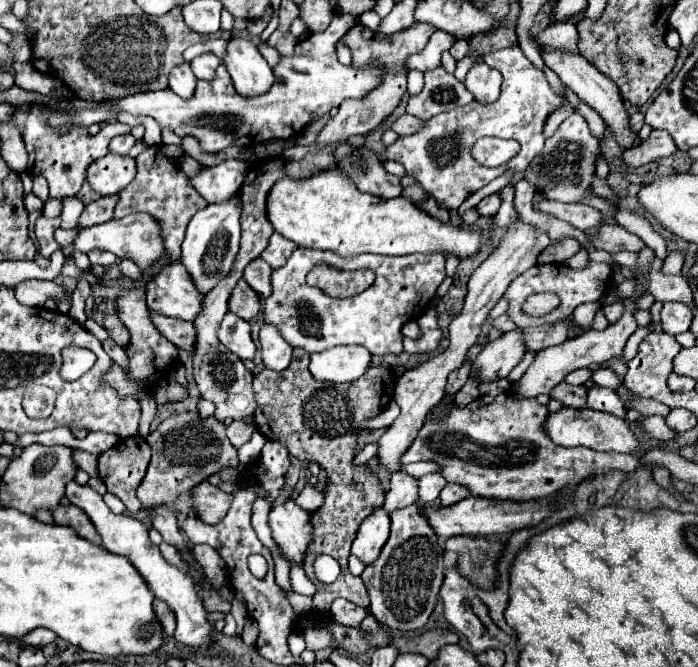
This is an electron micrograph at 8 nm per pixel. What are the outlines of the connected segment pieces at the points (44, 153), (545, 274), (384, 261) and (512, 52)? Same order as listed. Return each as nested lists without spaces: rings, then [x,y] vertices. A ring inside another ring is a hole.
[[[34,103],[32,107],[34,109],[30,109],[30,115],[26,119],[26,129],[22,135],[24,143],[26,143],[26,151],[30,155],[28,173],[44,175],[50,185],[50,197],[56,197],[56,199],[76,195],[84,183],[86,165],[90,165],[90,161],[96,161],[98,157],[104,157],[108,153],[108,143],[112,137],[130,133],[130,125],[124,125],[118,121],[104,125],[96,135],[90,135],[88,129],[80,127],[80,125],[72,125],[70,129],[66,129],[62,133],[46,121],[46,117],[42,113],[44,109],[38,103]]]
[[[588,261],[588,265],[584,269],[570,269],[564,263],[550,263],[550,265],[534,265],[530,267],[526,273],[522,273],[520,277],[516,277],[512,281],[512,285],[506,291],[506,299],[510,303],[508,315],[510,319],[518,325],[518,327],[530,327],[530,325],[544,325],[544,323],[554,323],[558,321],[558,317],[570,317],[570,313],[582,305],[582,303],[590,303],[590,301],[600,301],[602,295],[606,295],[612,287],[612,279],[610,279],[610,265],[608,263],[596,263],[596,261]],[[538,291],[550,291],[554,295],[558,295],[560,305],[550,311],[548,315],[542,317],[528,317],[522,311],[522,303],[526,301],[526,297],[538,293]]]
[[[298,247],[284,267],[272,273],[272,295],[264,299],[264,321],[280,329],[282,337],[292,345],[306,349],[308,353],[324,351],[336,345],[364,345],[372,355],[400,355],[402,353],[402,325],[416,319],[428,309],[428,301],[434,299],[438,285],[444,281],[444,253],[412,253],[402,257],[362,255],[356,259],[342,259],[330,251],[302,249]],[[316,263],[328,263],[330,267],[356,271],[372,269],[376,281],[362,293],[346,299],[334,299],[322,289],[306,285],[306,275]]]
[[[520,47],[490,51],[484,55],[484,63],[502,71],[504,81],[502,81],[502,95],[498,97],[498,101],[490,105],[478,105],[476,101],[472,101],[466,107],[438,113],[432,119],[428,119],[420,131],[398,137],[392,145],[384,149],[386,159],[402,163],[406,175],[414,177],[424,187],[424,191],[430,197],[434,197],[442,209],[448,211],[458,209],[470,193],[488,185],[508,167],[524,171],[530,165],[530,161],[542,151],[544,123],[548,115],[560,105],[560,95],[552,91],[544,73],[524,57]],[[484,135],[516,139],[522,149],[516,157],[512,157],[512,161],[500,167],[484,167],[472,157],[472,147],[476,139]]]

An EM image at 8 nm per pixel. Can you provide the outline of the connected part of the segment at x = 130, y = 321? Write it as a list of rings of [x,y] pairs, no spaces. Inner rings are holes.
[[[144,287],[122,289],[120,299],[118,299],[118,317],[130,331],[130,343],[128,343],[130,375],[126,375],[118,365],[114,365],[114,369],[106,375],[106,381],[110,381],[110,385],[116,385],[116,389],[122,393],[122,397],[128,397],[128,395],[136,397],[138,385],[154,385],[162,377],[170,359],[176,357],[176,347],[166,337],[162,337],[158,333],[158,329],[152,325],[152,321],[148,317],[148,307],[144,301]]]

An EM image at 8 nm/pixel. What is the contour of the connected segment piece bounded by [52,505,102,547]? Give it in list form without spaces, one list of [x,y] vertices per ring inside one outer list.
[[[58,505],[56,509],[52,509],[52,515],[54,515],[54,521],[56,525],[66,525],[66,527],[72,527],[82,539],[94,543],[94,545],[100,545],[102,547],[102,537],[98,535],[96,527],[92,525],[92,521],[86,517],[86,513],[82,513],[82,509],[78,509],[76,505]]]

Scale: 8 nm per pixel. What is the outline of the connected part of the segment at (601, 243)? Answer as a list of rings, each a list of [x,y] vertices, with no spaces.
[[[602,225],[598,237],[592,235],[592,229],[588,229],[586,233],[588,233],[594,247],[604,249],[608,253],[614,253],[614,251],[640,251],[640,249],[646,247],[646,243],[638,235],[630,233],[628,229],[624,229],[620,225]]]

